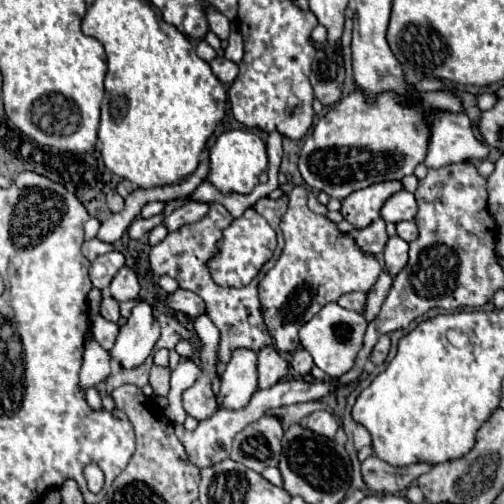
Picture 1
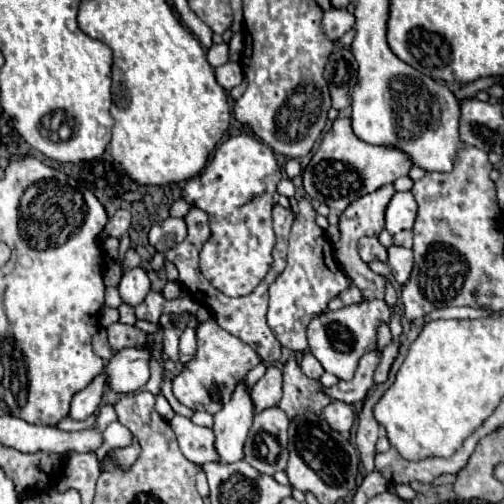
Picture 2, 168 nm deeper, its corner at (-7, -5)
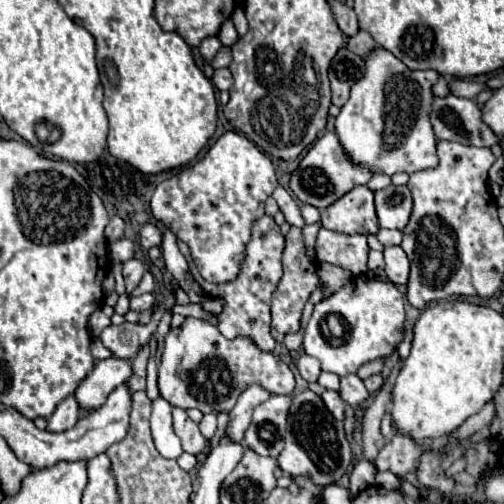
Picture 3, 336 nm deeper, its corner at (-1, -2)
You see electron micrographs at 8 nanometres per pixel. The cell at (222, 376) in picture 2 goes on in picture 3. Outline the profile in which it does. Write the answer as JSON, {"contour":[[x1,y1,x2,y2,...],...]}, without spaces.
{"contour":[[185,318,181,328,165,338,165,352,159,366,159,392,179,408,197,408,203,414,229,412,249,384,261,384,271,394,289,394,295,378,289,366,275,354,259,350,249,338,225,338,217,326,201,318]]}

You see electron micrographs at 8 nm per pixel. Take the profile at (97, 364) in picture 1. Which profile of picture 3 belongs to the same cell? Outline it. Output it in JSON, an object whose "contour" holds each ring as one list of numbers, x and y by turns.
{"contour":[[67,396,53,412,53,416,49,418,47,430,51,432,63,432,75,426,75,422,79,420,79,404,77,400,73,400,73,396]]}

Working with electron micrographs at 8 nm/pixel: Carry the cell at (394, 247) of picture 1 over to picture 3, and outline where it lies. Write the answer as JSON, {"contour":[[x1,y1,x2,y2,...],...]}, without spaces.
{"contour":[[387,246,383,250,385,272,393,284,407,284,409,278,409,260,401,246]]}

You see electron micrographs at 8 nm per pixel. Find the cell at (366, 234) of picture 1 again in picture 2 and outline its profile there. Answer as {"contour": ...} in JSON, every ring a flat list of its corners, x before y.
{"contour":[[363,237,359,241,359,255,365,263,371,263,375,259,385,261,387,259,387,249,379,243,377,237]]}

